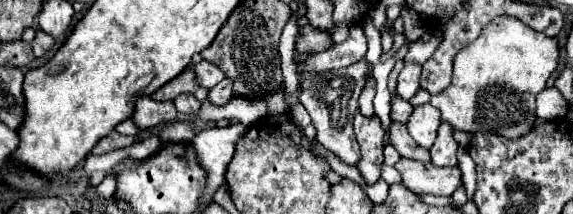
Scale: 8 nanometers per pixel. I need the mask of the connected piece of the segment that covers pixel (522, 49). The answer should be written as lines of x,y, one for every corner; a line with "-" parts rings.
496,18
484,26
478,40
468,44
454,58
454,72
448,90
434,94
430,104
442,112
442,120
456,130
492,132
504,138
520,138
536,118
536,94
556,70
556,38
532,30
516,18

